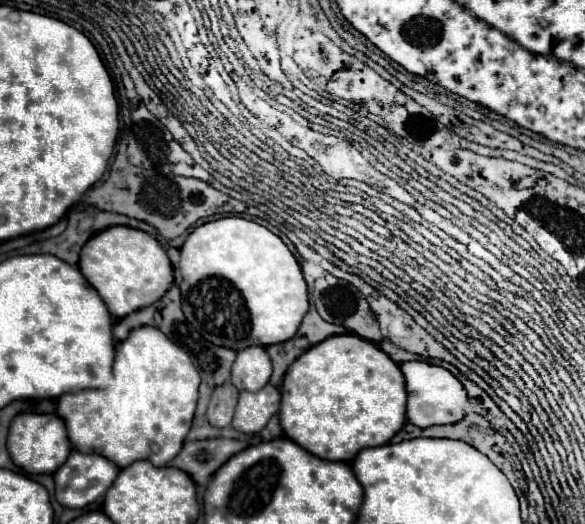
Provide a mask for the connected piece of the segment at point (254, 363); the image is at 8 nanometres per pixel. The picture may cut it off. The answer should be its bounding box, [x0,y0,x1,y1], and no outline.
[230,346,272,392]

